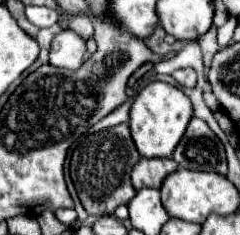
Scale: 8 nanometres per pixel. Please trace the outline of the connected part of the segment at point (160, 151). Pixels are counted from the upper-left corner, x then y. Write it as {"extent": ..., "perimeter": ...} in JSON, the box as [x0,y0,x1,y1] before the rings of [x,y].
{"extent":[130,81,192,157],"perimeter":[[[162,81],[148,83],[138,93],[138,97],[130,107],[130,131],[138,153],[142,157],[170,157],[180,137],[184,135],[190,119],[192,119],[192,103],[178,87]]]}

